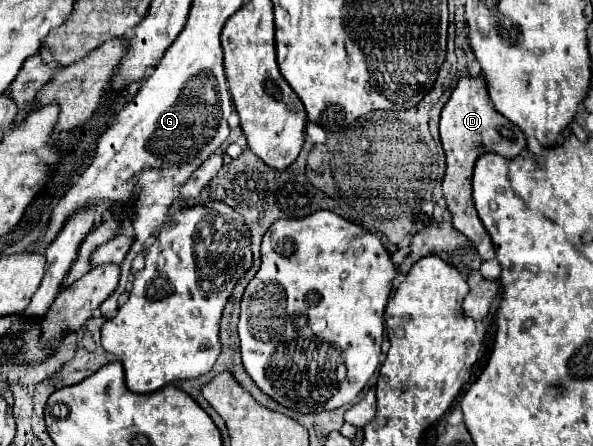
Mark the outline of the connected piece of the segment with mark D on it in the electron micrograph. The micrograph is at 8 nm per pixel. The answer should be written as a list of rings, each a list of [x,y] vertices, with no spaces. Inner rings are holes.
[[[462,76],[452,90],[450,100],[442,108],[442,118],[440,118],[440,140],[442,148],[446,154],[446,174],[442,180],[442,192],[448,204],[448,210],[452,214],[452,226],[462,232],[478,250],[482,260],[494,258],[494,246],[492,240],[478,220],[476,208],[472,204],[472,170],[476,156],[484,152],[496,152],[506,158],[514,158],[516,154],[522,154],[526,150],[526,136],[522,130],[512,124],[508,118],[504,118],[500,112],[494,110],[488,90],[486,90],[486,80],[484,76]]]

